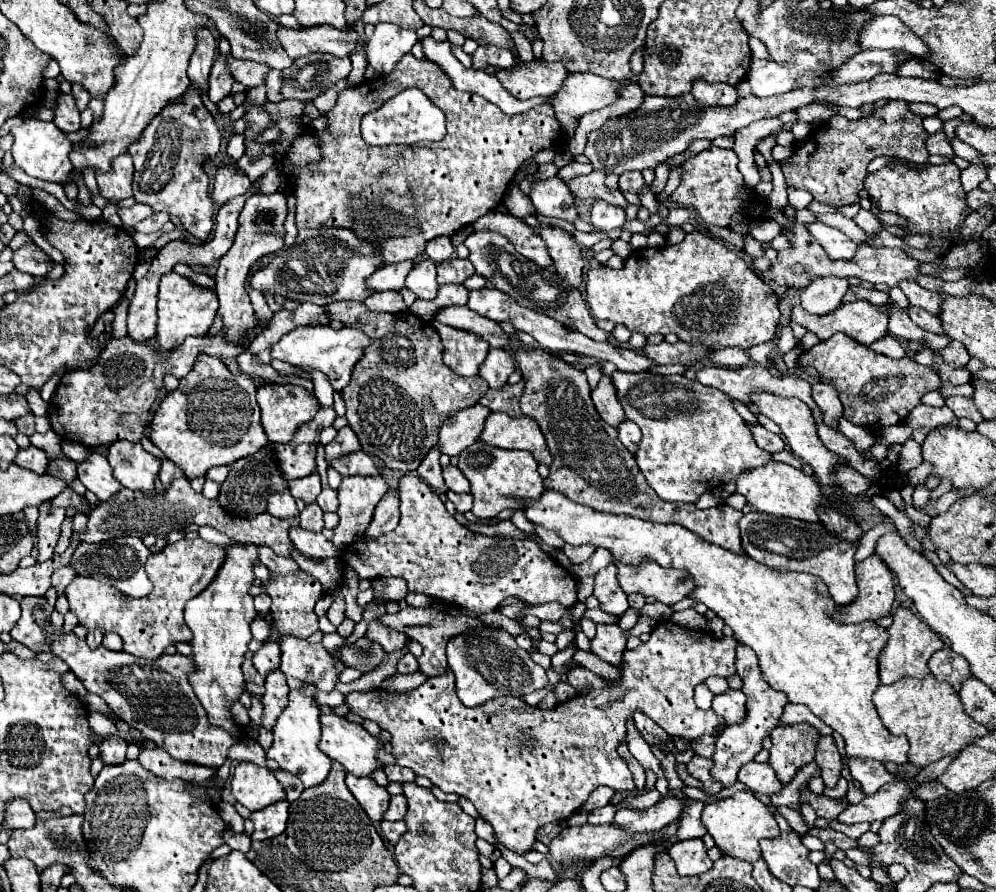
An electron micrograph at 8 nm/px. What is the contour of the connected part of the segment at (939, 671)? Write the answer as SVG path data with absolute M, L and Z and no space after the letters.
M943 648L943 650L935 652L933 658L929 660L929 668L937 680L951 684L951 688L957 694L961 690L961 684L973 676L969 672L969 664L963 660L963 656L957 656L951 648Z

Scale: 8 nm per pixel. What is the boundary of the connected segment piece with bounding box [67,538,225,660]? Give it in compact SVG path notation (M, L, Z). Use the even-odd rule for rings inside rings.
M201 538L179 540L175 544L167 544L163 552L149 556L145 564L147 576L153 582L153 590L149 596L123 596L109 584L77 576L67 586L67 598L71 604L71 612L79 616L79 624L83 624L87 630L113 630L123 638L125 652L139 658L155 660L165 652L167 646L191 640L191 630L183 622L183 604L201 594L213 582L213 576L217 576L217 568L221 568L223 562L225 546L211 544Z

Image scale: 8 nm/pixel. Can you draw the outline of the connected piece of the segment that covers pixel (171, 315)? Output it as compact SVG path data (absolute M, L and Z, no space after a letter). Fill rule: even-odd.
M169 272L159 282L159 304L157 304L157 336L155 346L161 352L171 352L177 348L187 336L205 336L213 324L217 312L217 296L211 290L199 288L187 278Z

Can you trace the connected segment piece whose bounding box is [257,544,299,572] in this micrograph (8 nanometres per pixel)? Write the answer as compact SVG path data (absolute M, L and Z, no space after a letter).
M263 544L257 546L257 550L259 550L259 560L261 560L269 570L273 570L273 572L283 572L283 570L287 570L287 572L297 572L297 570L299 570L299 566L297 566L291 558L277 556L271 548L265 548Z

